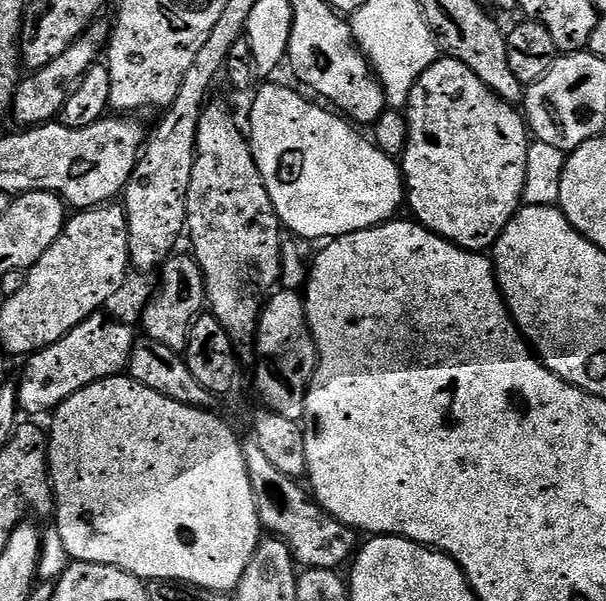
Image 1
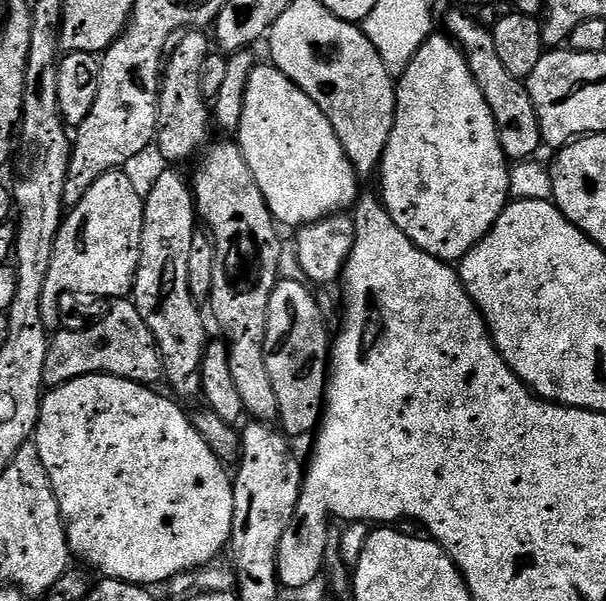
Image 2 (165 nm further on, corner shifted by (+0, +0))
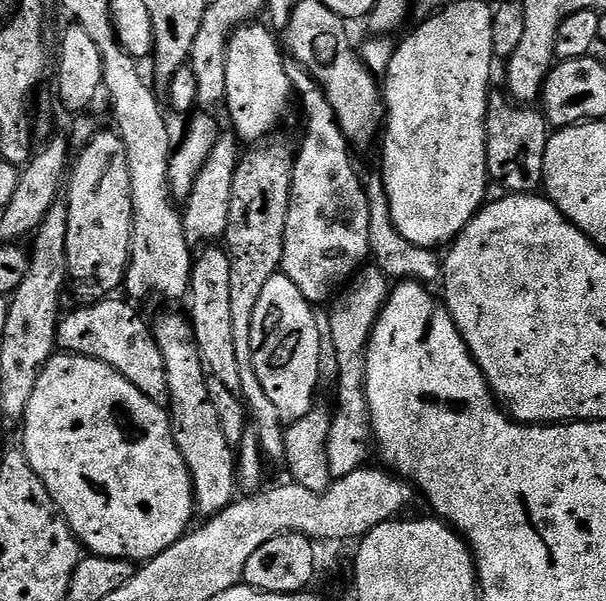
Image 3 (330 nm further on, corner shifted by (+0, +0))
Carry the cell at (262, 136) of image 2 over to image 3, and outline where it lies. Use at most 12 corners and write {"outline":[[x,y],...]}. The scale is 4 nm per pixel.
{"outline":[[263,23],[228,42],[226,109],[241,141],[280,124],[294,93]]}

